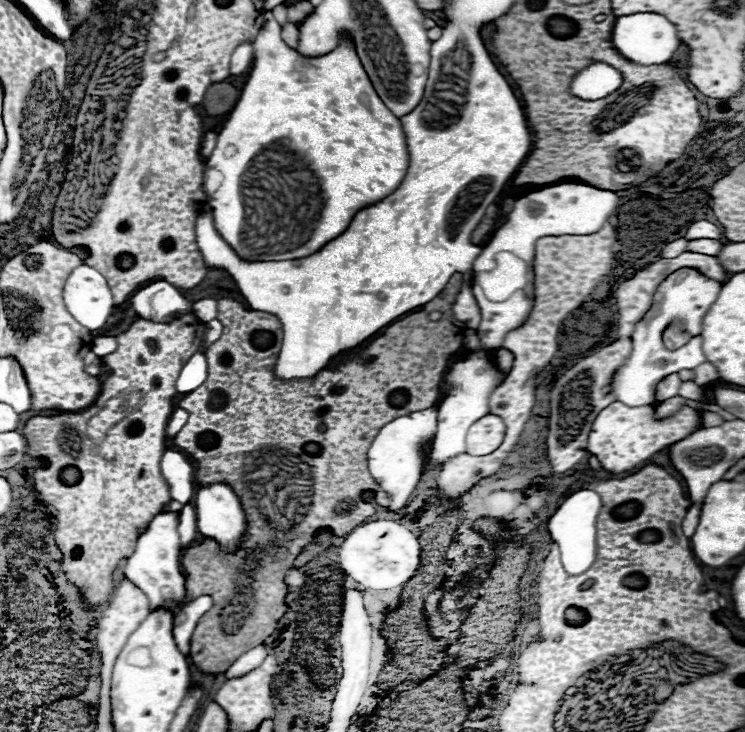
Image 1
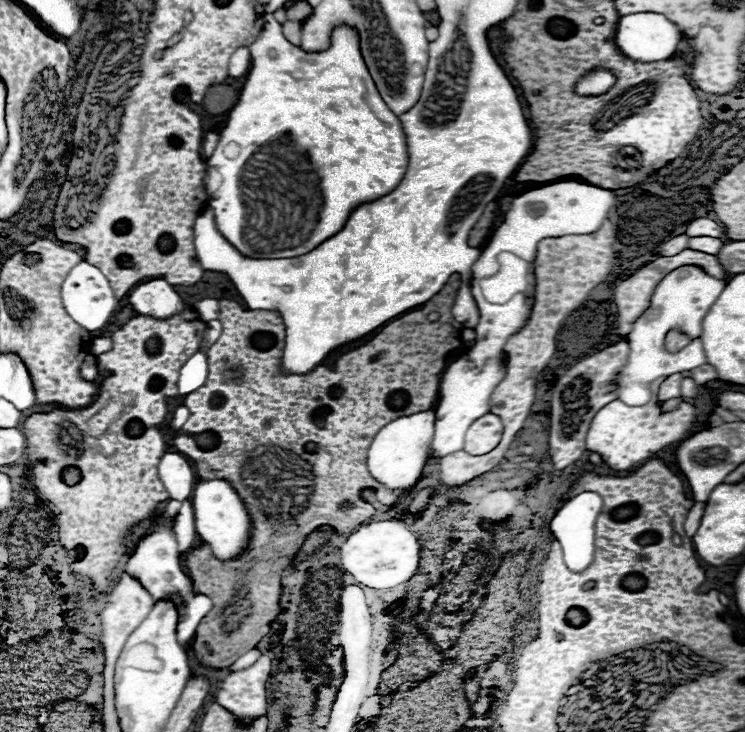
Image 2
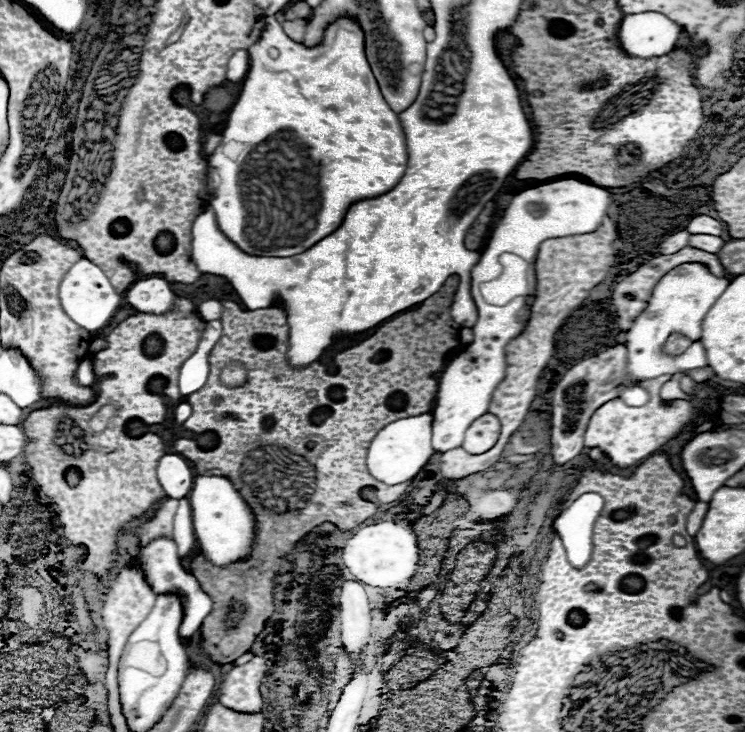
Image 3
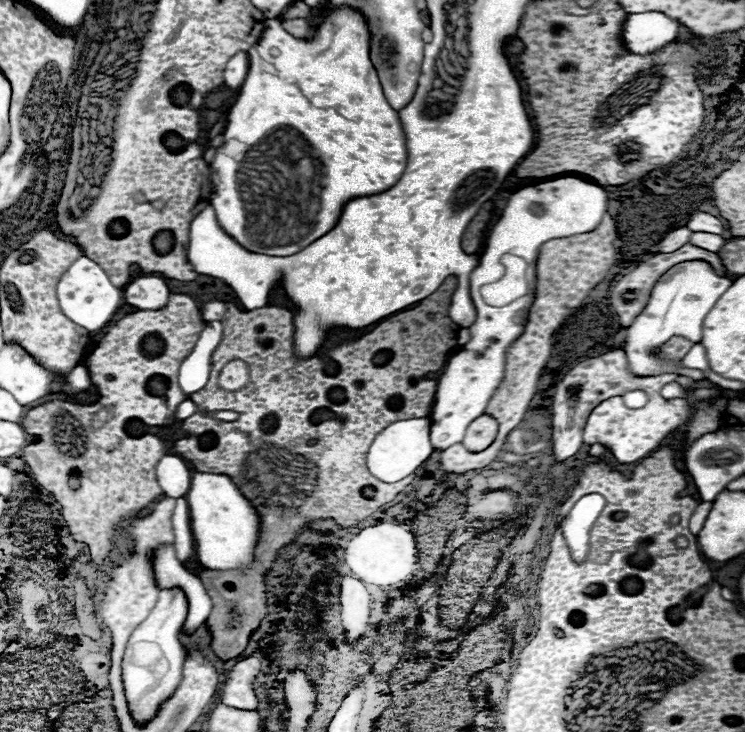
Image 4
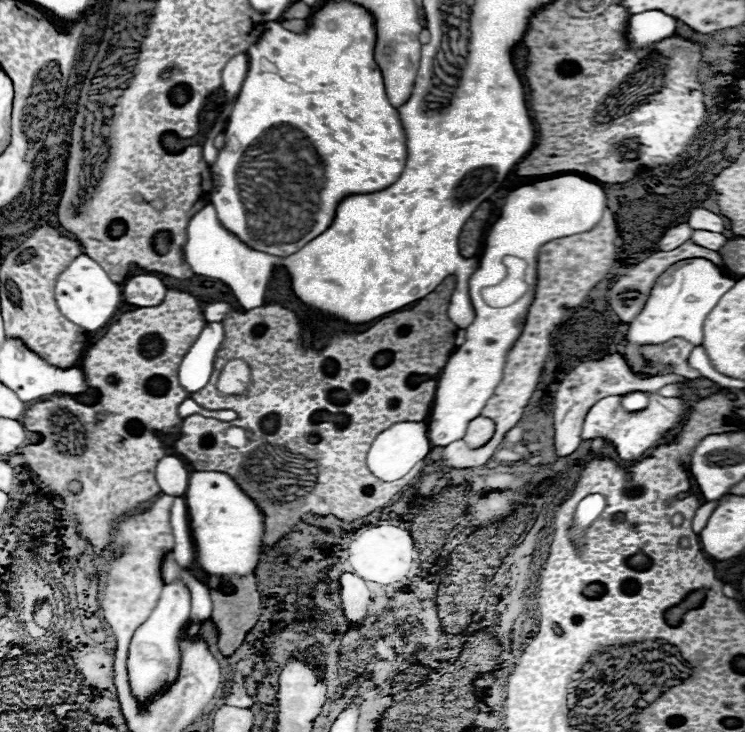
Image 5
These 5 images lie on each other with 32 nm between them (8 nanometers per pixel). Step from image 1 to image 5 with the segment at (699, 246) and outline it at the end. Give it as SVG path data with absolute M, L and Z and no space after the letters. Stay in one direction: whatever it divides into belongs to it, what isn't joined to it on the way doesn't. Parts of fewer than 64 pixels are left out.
M694 230L692 238L690 238L694 244L702 246L702 248L708 248L708 250L720 250L728 240L722 236L722 234L716 234L716 232L698 232Z

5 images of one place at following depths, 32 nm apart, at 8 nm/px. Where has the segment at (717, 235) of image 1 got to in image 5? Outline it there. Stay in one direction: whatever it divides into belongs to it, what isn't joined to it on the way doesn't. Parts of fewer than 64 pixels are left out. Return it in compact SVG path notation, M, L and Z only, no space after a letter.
M696 208L690 212L688 224L692 230L708 230L708 232L724 232L722 216L716 216L704 208Z

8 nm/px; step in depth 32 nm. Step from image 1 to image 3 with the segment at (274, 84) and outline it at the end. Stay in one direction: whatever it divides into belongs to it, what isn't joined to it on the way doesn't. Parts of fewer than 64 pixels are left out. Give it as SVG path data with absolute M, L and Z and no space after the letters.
M266 16L264 22L265 26L260 38L248 48L250 70L246 74L242 92L228 114L228 122L222 132L222 142L218 144L218 148L214 150L214 154L208 160L208 166L214 168L220 176L220 186L212 192L210 206L216 212L216 222L218 222L218 228L222 230L222 234L226 234L228 240L232 240L238 248L242 248L242 252L252 254L252 256L286 258L286 256L296 256L296 254L306 252L316 242L320 242L322 238L330 236L334 230L338 230L350 204L356 204L358 200L366 200L366 198L376 198L380 194L386 194L390 188L394 188L406 172L408 152L406 152L406 136L402 132L398 114L392 112L390 106L386 104L386 100L382 98L378 84L374 80L374 74L370 72L370 66L366 62L364 36L362 36L362 30L358 24L354 24L350 20L338 20L328 26L322 46L304 48L302 44L292 42L284 34L282 24L278 20L274 20L272 16Z

